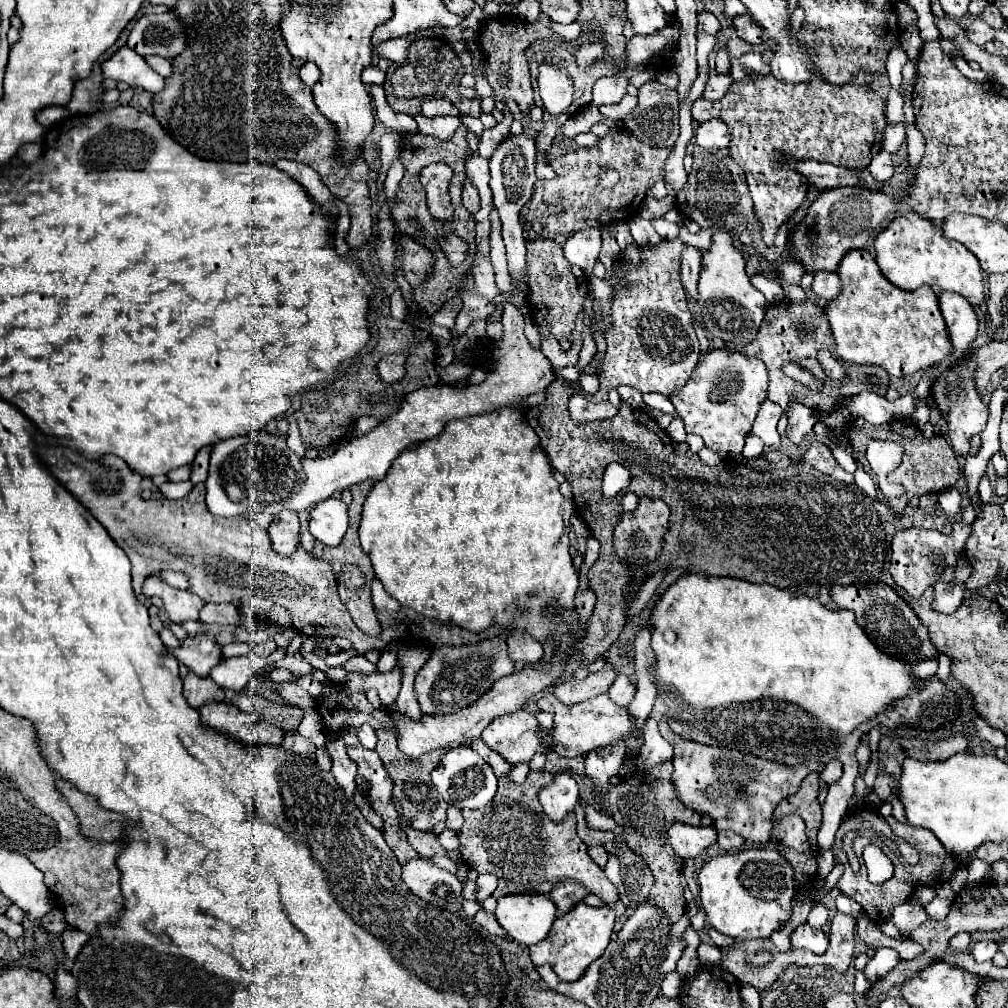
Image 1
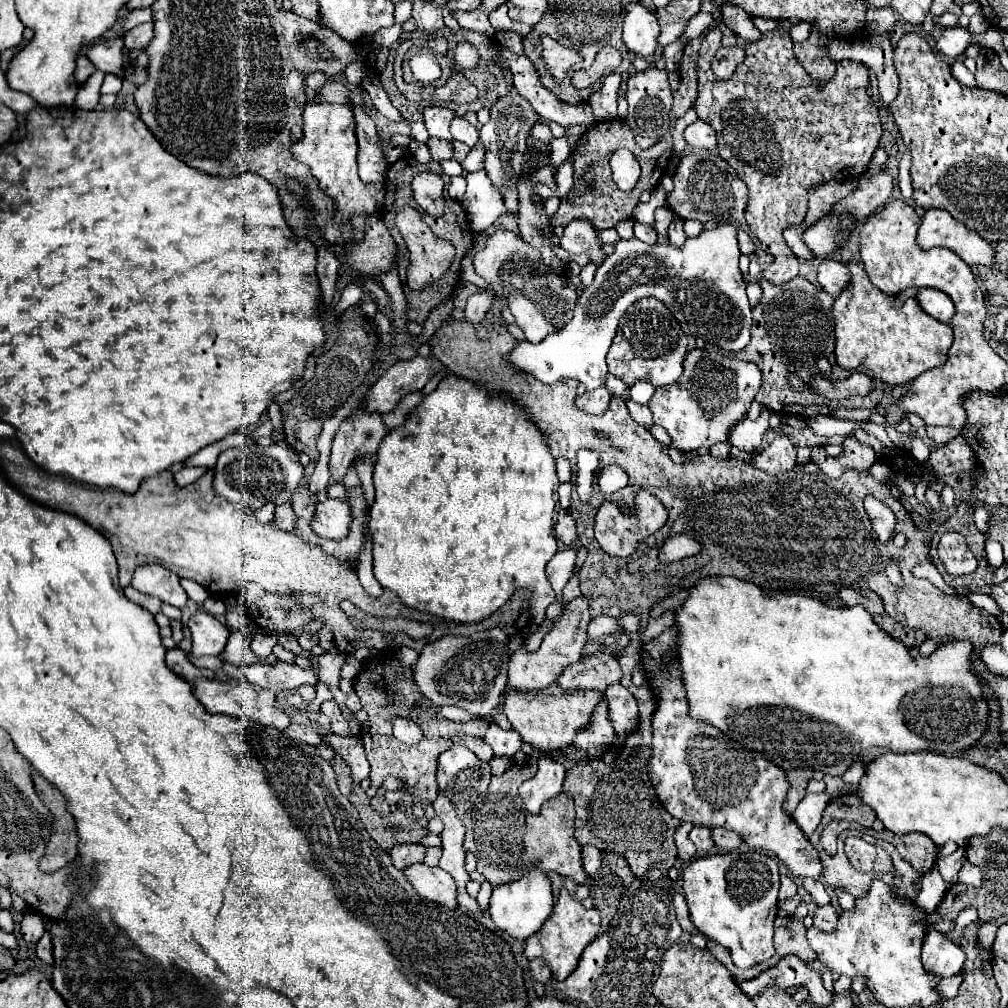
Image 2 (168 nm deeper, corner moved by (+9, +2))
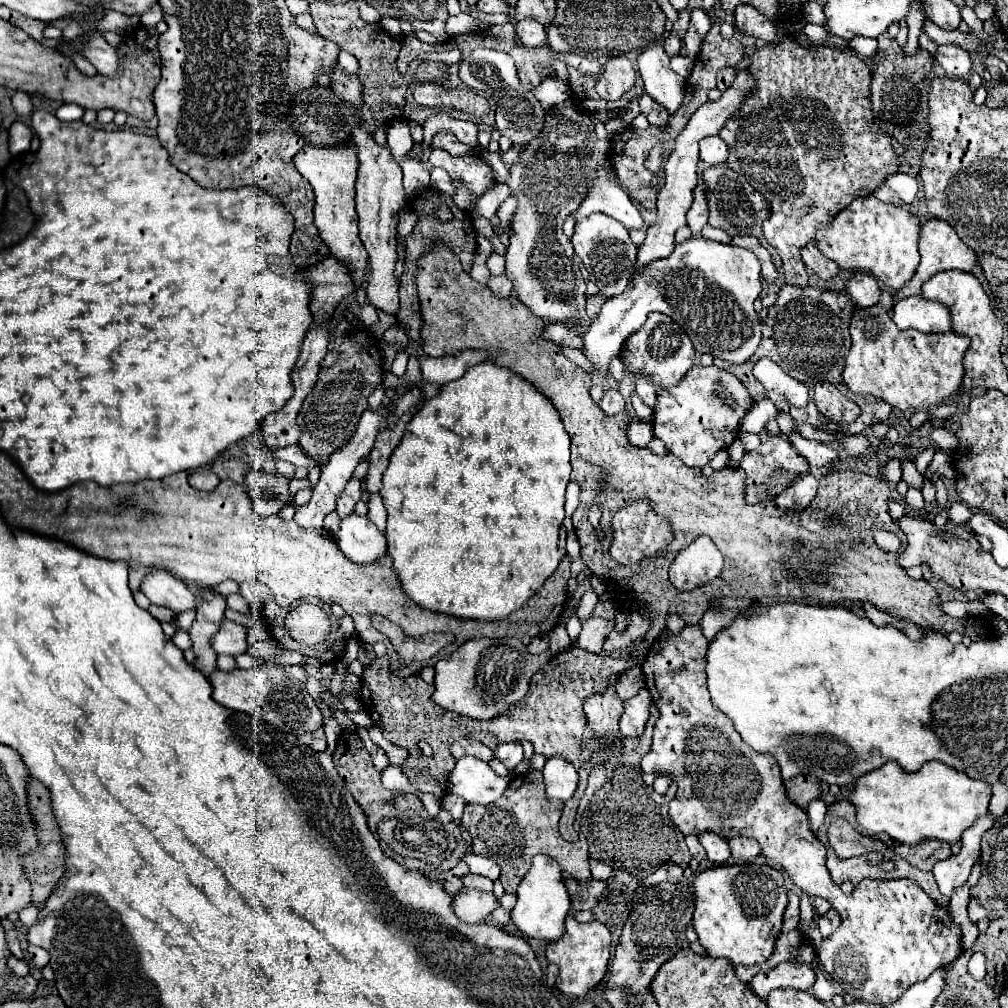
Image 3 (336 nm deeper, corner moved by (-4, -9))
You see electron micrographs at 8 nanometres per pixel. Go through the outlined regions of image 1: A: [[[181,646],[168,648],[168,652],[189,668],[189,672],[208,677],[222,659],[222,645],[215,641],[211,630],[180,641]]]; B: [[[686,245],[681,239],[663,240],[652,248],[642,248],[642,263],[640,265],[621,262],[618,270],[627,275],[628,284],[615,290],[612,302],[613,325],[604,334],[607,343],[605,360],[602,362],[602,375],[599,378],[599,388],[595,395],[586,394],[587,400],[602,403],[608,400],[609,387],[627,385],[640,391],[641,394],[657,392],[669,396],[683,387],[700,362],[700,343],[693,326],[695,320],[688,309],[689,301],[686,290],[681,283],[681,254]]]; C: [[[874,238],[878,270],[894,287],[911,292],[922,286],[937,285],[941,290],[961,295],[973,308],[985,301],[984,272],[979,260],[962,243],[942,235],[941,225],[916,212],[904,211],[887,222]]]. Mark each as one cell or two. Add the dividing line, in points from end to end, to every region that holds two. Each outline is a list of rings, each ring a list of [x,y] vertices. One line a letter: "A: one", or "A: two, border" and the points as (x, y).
A: one
B: one
C: one

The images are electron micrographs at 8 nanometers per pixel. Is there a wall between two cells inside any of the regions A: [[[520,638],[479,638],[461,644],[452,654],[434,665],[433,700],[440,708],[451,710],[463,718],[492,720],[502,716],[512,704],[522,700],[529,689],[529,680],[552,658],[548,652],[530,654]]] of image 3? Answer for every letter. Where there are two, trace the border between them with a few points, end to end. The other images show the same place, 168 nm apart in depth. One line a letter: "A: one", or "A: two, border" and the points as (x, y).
A: one

